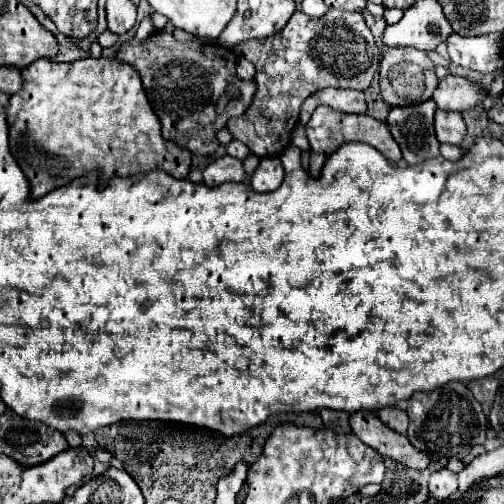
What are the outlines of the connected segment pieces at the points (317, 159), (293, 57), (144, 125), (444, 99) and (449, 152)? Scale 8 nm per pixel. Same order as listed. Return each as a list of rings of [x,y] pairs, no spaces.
[[[320,105],[314,113],[312,113],[312,119],[308,121],[306,125],[306,135],[308,135],[308,141],[310,141],[310,147],[312,147],[312,153],[310,153],[310,175],[312,177],[318,177],[320,171],[322,171],[322,165],[326,163],[326,159],[344,143],[350,143],[350,141],[362,141],[362,143],[368,143],[372,147],[376,147],[388,161],[394,161],[398,163],[402,159],[402,153],[400,153],[400,147],[398,143],[394,141],[388,125],[380,119],[374,119],[370,115],[348,115],[348,113],[340,113],[340,111],[334,111],[326,105]]]
[[[328,9],[326,15],[320,19],[312,19],[304,15],[302,11],[294,11],[292,19],[288,21],[286,29],[276,33],[268,39],[256,39],[256,41],[242,41],[236,47],[238,55],[242,53],[248,61],[256,65],[256,93],[250,109],[226,123],[234,139],[240,139],[256,157],[274,157],[280,155],[292,141],[292,131],[298,123],[300,107],[304,99],[320,89],[326,87],[348,87],[348,89],[368,89],[372,83],[372,77],[378,67],[378,47],[376,41],[364,21],[364,11],[342,11],[342,9]]]
[[[36,59],[32,65],[24,67],[24,89],[10,97],[6,107],[8,129],[10,129],[10,149],[14,159],[22,165],[26,177],[30,177],[32,197],[42,197],[52,189],[58,189],[60,175],[86,175],[92,169],[102,169],[100,183],[114,175],[138,175],[154,169],[164,169],[176,179],[186,179],[190,171],[190,151],[178,147],[162,137],[162,125],[154,113],[142,79],[132,65],[118,59],[78,59],[72,63],[56,63],[50,59]]]
[[[454,75],[442,79],[432,95],[438,109],[458,111],[458,113],[474,109],[484,97],[486,97],[486,89],[482,85],[466,77],[454,77]]]
[[[442,145],[442,157],[444,159],[448,159],[448,161],[460,161],[462,157],[464,157],[464,149],[462,147],[458,147],[458,145]]]

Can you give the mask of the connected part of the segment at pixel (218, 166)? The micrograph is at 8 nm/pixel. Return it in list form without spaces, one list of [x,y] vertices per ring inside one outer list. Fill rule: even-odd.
[[[230,155],[216,159],[204,169],[204,183],[210,187],[222,185],[226,181],[244,181],[244,179],[246,179],[246,173],[244,173],[242,161]]]

